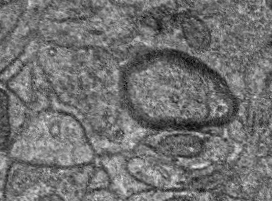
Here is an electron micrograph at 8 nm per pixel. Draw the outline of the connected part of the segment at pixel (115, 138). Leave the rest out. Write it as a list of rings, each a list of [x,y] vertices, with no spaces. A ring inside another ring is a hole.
[[[52,90],[49,92],[49,99],[50,109],[69,114],[79,121],[97,158],[101,155],[117,153],[124,153],[130,156],[136,146],[145,137],[153,133],[150,129],[138,124],[127,113],[122,104],[122,109],[116,122],[104,132],[97,133],[81,111],[72,105],[62,102]]]

